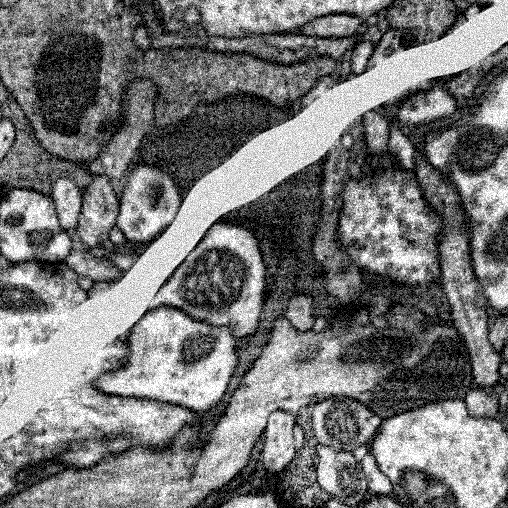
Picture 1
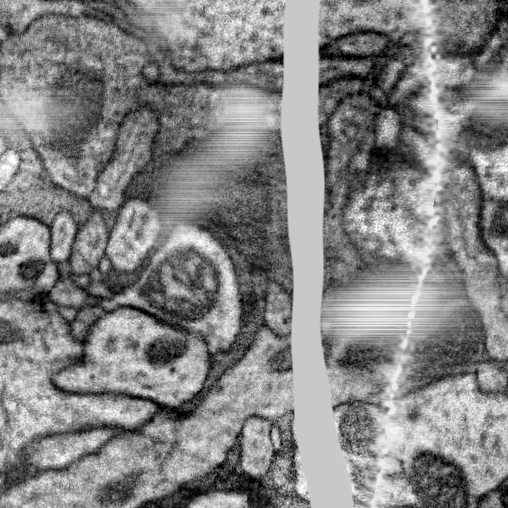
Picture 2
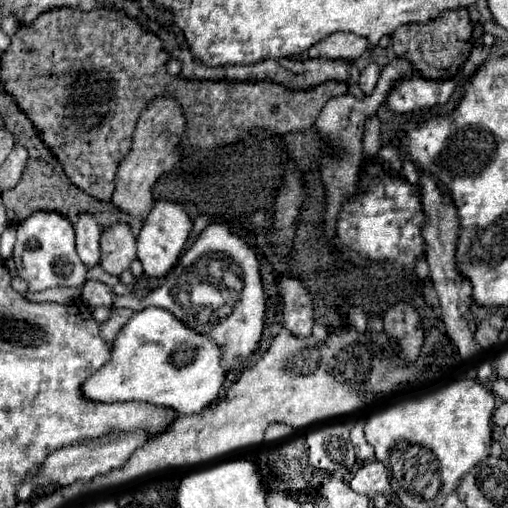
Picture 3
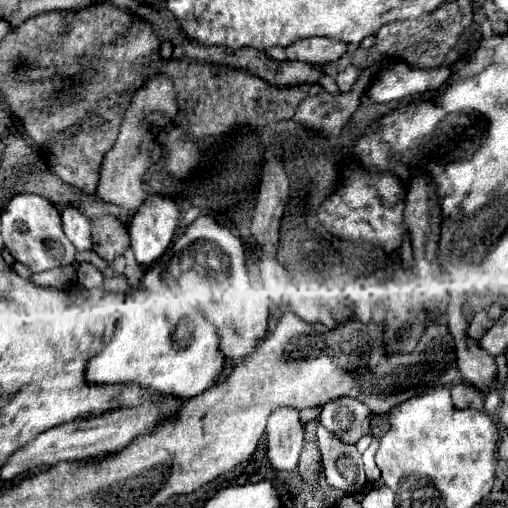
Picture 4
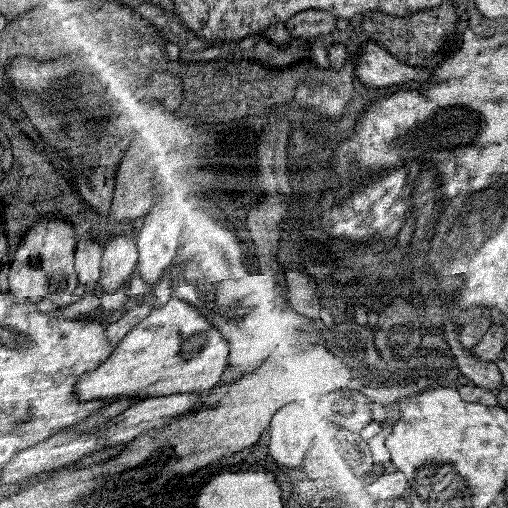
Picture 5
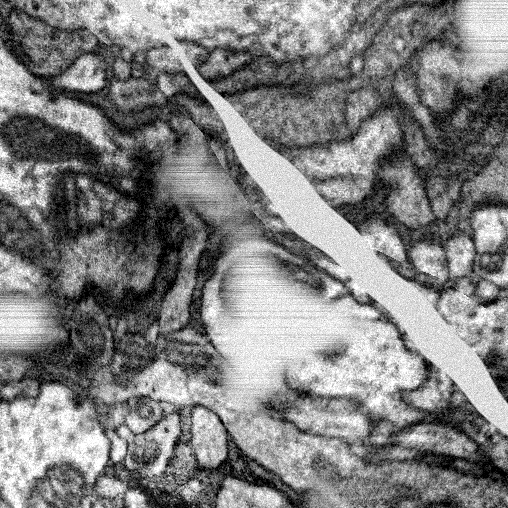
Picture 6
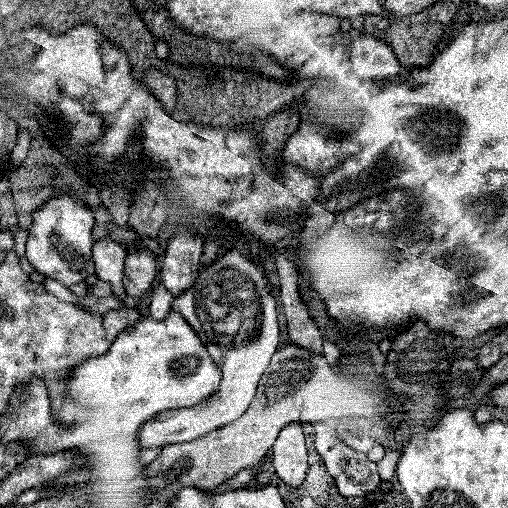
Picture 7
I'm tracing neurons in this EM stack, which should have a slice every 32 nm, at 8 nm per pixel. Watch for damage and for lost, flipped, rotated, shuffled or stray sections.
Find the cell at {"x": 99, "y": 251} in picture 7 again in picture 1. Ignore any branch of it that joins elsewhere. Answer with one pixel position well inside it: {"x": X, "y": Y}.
{"x": 66, "y": 194}

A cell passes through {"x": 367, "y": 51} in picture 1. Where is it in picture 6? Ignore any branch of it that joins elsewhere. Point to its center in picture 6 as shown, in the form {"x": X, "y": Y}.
{"x": 122, "y": 70}

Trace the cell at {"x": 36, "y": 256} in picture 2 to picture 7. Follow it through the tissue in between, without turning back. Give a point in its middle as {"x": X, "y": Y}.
{"x": 60, "y": 248}

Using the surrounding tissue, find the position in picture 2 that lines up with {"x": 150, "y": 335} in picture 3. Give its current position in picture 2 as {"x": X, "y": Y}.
{"x": 121, "y": 333}

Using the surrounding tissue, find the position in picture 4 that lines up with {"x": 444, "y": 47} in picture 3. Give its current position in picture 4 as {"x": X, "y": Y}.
{"x": 441, "y": 34}

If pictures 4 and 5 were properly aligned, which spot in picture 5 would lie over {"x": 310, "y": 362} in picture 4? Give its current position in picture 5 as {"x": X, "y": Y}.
{"x": 306, "y": 353}

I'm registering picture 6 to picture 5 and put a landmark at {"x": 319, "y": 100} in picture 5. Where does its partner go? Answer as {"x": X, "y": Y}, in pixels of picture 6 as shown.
{"x": 141, "y": 104}

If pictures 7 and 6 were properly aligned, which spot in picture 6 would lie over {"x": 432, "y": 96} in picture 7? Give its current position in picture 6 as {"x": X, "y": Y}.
{"x": 33, "y": 105}

